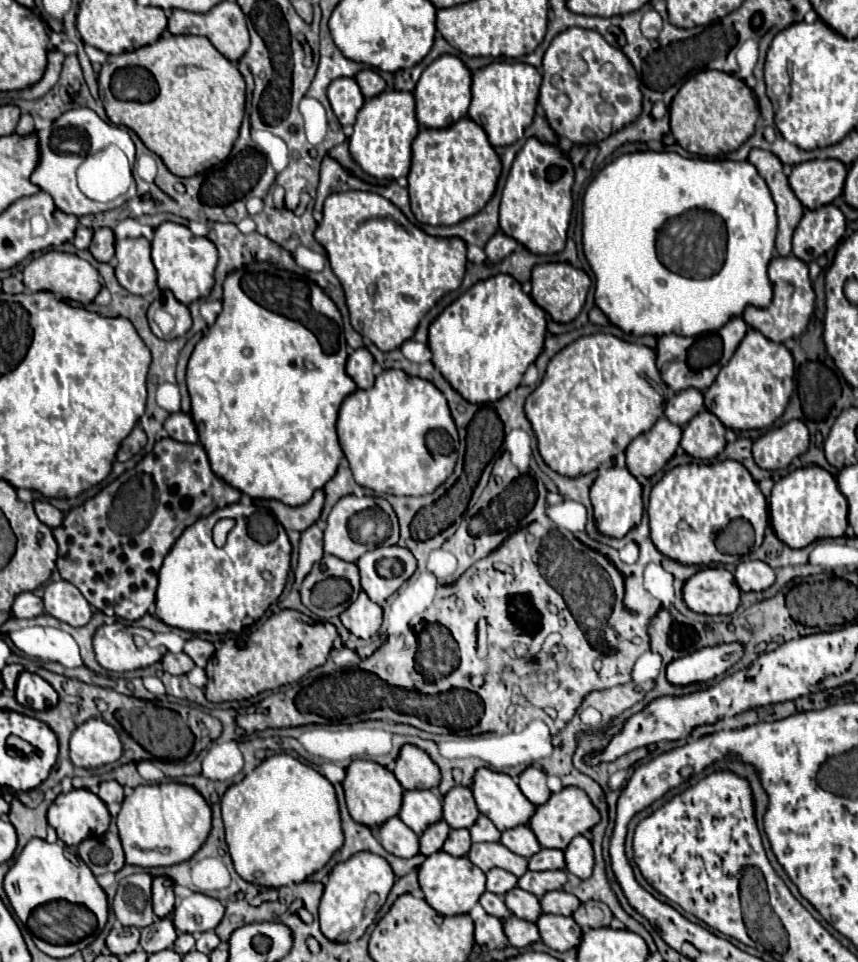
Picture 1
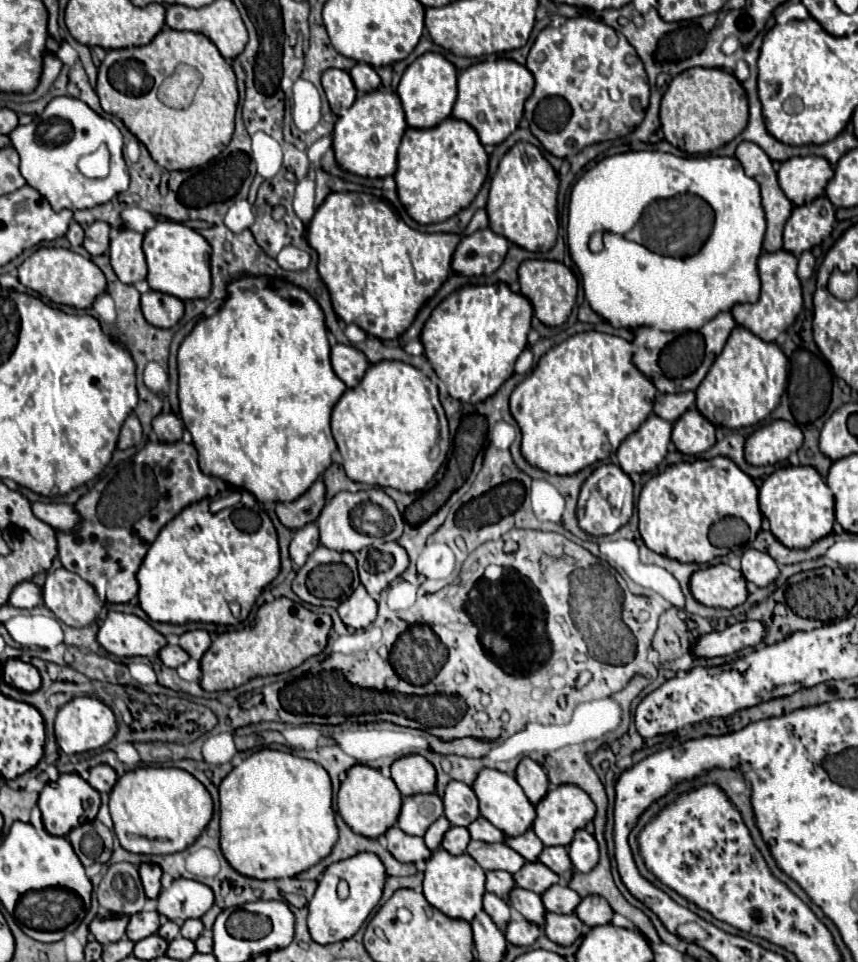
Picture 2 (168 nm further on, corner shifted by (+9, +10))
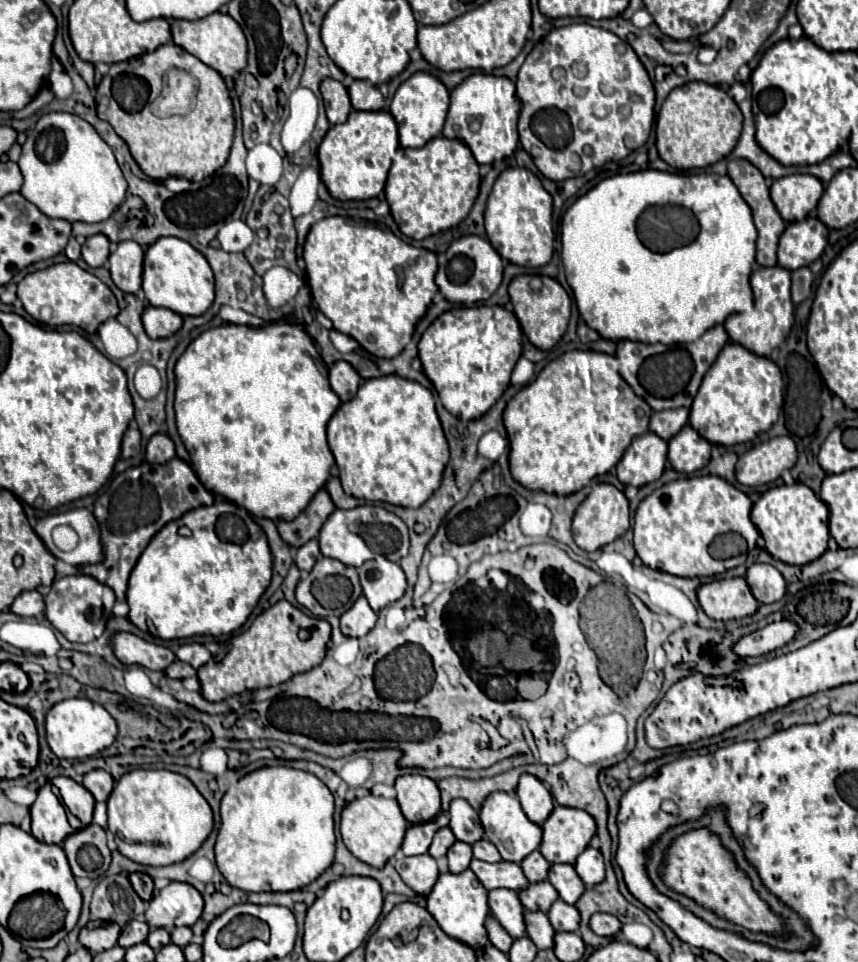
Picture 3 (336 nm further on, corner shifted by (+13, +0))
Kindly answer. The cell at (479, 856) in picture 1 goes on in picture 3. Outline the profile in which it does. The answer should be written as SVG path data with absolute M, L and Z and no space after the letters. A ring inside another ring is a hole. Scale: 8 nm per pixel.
M473 858L471 860L471 870L475 872L475 876L481 880L481 884L487 890L509 888L513 892L521 892L529 886L529 880L525 878L521 866L513 864L513 862L489 864L489 862L481 862L481 860Z

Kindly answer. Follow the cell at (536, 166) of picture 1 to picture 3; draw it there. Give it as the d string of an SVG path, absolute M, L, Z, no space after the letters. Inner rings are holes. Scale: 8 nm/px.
M509 168L501 172L495 180L493 190L487 200L485 208L485 230L487 238L501 252L511 264L525 266L525 268L539 268L545 266L553 256L553 220L551 220L553 200L541 186L539 178L525 168Z

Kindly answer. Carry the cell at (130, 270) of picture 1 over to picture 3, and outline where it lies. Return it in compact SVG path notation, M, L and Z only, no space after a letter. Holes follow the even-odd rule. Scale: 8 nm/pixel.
M133 240L119 242L115 252L109 256L111 264L111 278L115 286L123 292L139 292L141 290L141 276L143 276L143 258L145 252Z

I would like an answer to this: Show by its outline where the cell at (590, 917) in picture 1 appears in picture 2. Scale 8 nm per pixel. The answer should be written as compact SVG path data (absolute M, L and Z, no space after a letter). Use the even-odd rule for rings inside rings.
M585 896L579 904L577 904L577 910L575 910L577 918L587 924L587 926L601 926L601 924L609 924L611 922L611 916L613 916L613 910L611 906L605 902L605 898L601 896Z

